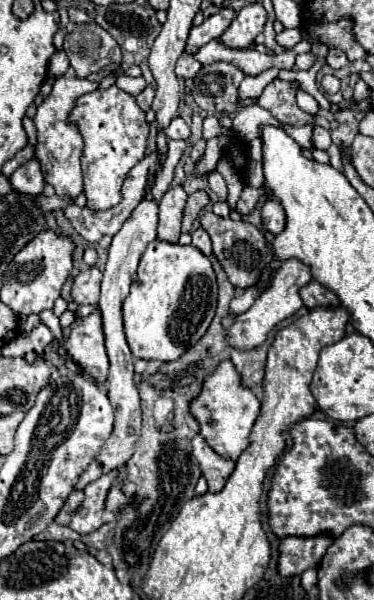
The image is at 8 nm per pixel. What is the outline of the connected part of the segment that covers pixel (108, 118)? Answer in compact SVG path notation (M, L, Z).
M112 85L106 91L92 91L78 99L70 121L78 125L84 139L82 153L82 173L84 173L84 193L88 197L88 207L110 209L122 199L122 181L128 171L144 159L148 123L144 111L138 107L136 99L126 91Z

